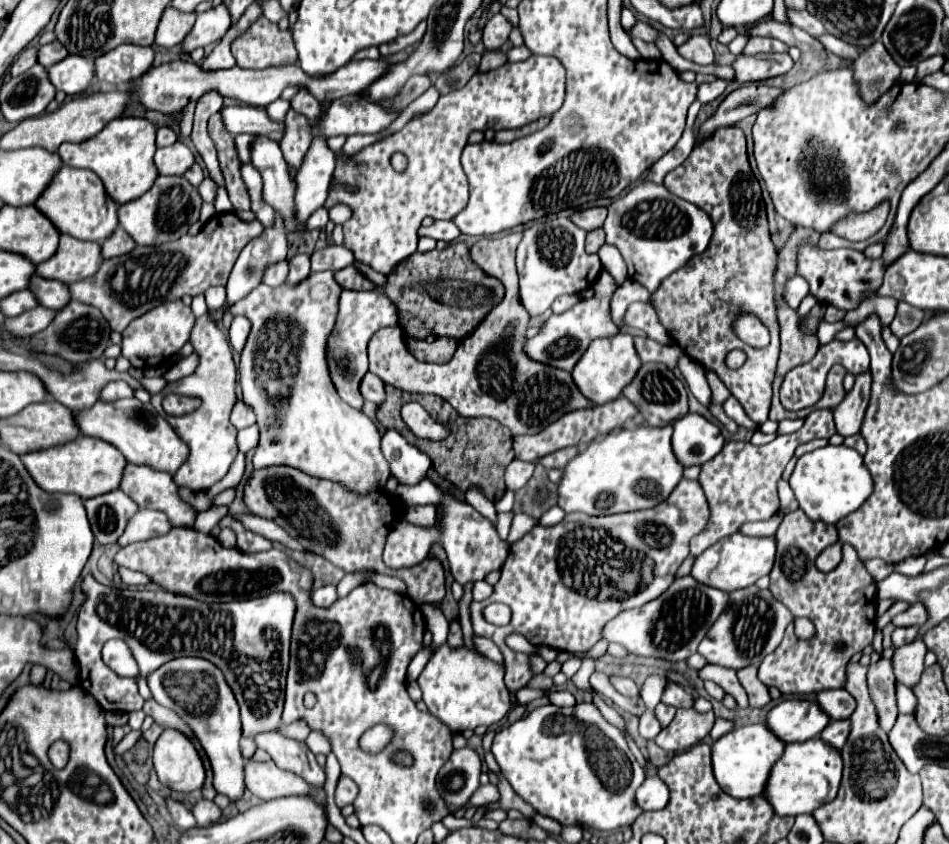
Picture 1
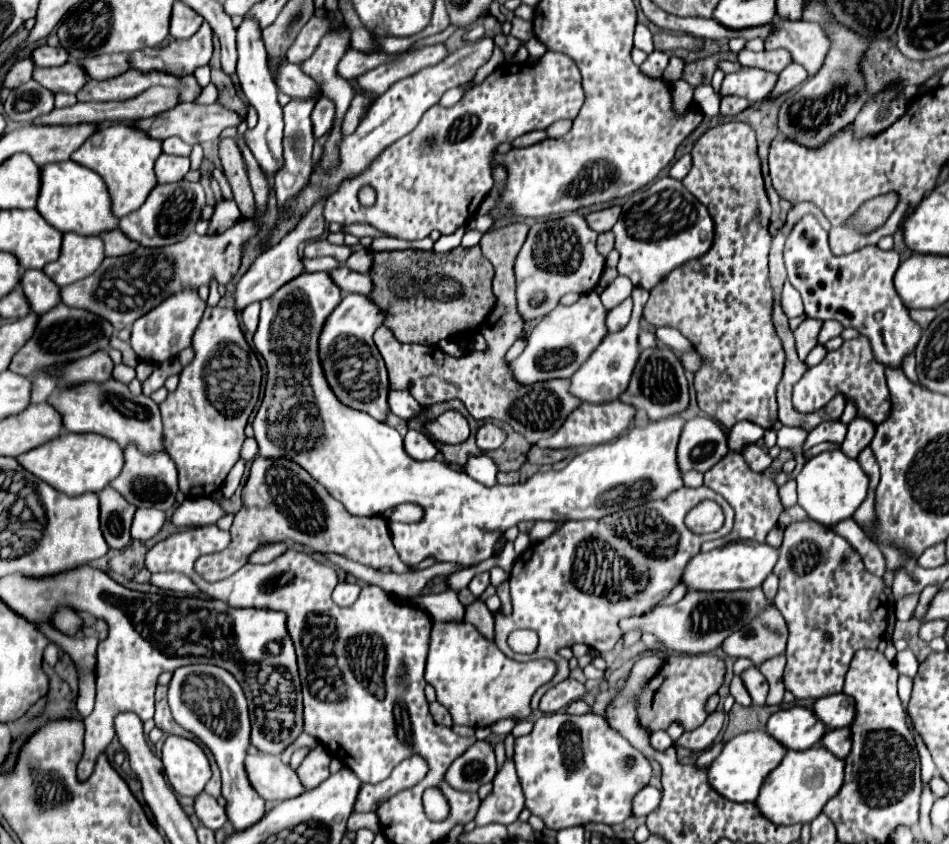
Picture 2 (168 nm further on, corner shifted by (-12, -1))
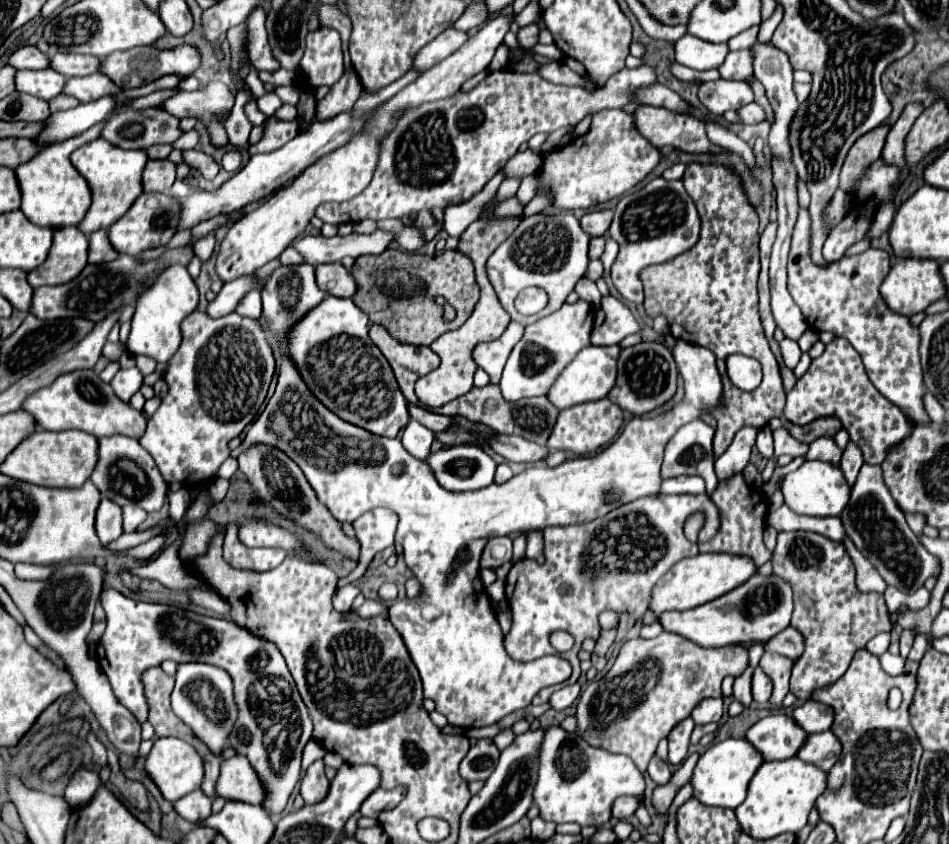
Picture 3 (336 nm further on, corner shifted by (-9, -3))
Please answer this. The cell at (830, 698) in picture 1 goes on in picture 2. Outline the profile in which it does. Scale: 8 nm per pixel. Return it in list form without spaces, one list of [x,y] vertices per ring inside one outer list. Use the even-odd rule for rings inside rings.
[[[844,694],[818,698],[812,706],[812,712],[820,722],[826,724],[826,728],[848,726],[852,724],[852,714],[856,714],[852,712],[852,700],[848,700],[848,696]]]

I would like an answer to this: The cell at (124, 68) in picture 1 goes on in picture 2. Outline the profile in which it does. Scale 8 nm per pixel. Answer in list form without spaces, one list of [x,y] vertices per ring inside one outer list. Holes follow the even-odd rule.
[[[128,54],[100,55],[86,58],[80,62],[86,76],[92,80],[106,80],[112,76],[120,76],[128,70]]]

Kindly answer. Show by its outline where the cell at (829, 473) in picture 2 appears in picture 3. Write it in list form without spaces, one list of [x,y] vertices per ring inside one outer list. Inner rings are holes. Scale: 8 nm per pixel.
[[[807,460],[799,470],[785,476],[781,484],[781,492],[785,496],[785,504],[797,514],[825,518],[825,516],[839,516],[843,512],[843,508],[849,502],[851,488],[845,482],[845,476],[841,474],[839,466],[821,460]]]

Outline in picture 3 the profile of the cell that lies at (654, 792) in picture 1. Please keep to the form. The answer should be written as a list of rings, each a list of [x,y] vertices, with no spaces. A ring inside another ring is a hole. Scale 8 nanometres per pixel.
[[[621,796],[615,800],[613,804],[613,818],[615,820],[623,820],[629,818],[637,812],[637,808],[641,806],[641,798],[631,798],[631,796]]]

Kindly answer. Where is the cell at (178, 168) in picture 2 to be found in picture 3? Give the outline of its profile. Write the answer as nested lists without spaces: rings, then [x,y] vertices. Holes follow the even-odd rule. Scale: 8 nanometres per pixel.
[[[149,160],[143,170],[143,188],[147,192],[167,192],[175,182],[177,164],[171,160]]]

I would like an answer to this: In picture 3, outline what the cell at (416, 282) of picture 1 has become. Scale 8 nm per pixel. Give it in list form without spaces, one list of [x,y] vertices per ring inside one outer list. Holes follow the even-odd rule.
[[[389,248],[377,256],[357,258],[353,276],[357,280],[353,302],[373,324],[385,326],[387,332],[403,344],[431,346],[441,334],[457,330],[471,316],[479,298],[473,262],[469,262],[469,258],[465,258],[459,250],[445,250],[437,256],[427,256]],[[437,296],[445,296],[457,310],[455,320],[443,320],[443,308],[435,302]]]

